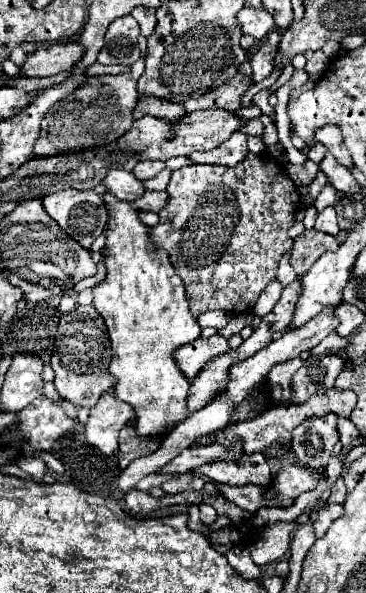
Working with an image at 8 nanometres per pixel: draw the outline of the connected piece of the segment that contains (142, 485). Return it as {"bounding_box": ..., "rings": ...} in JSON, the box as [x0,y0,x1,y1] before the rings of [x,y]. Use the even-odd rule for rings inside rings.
{"bounding_box":[136,473,178,491],"rings":[[[152,473],[152,475],[144,477],[144,479],[136,485],[136,489],[148,491],[150,487],[160,487],[164,481],[168,481],[168,479],[172,479],[172,477],[178,477],[178,475],[156,475],[156,473]]]}

